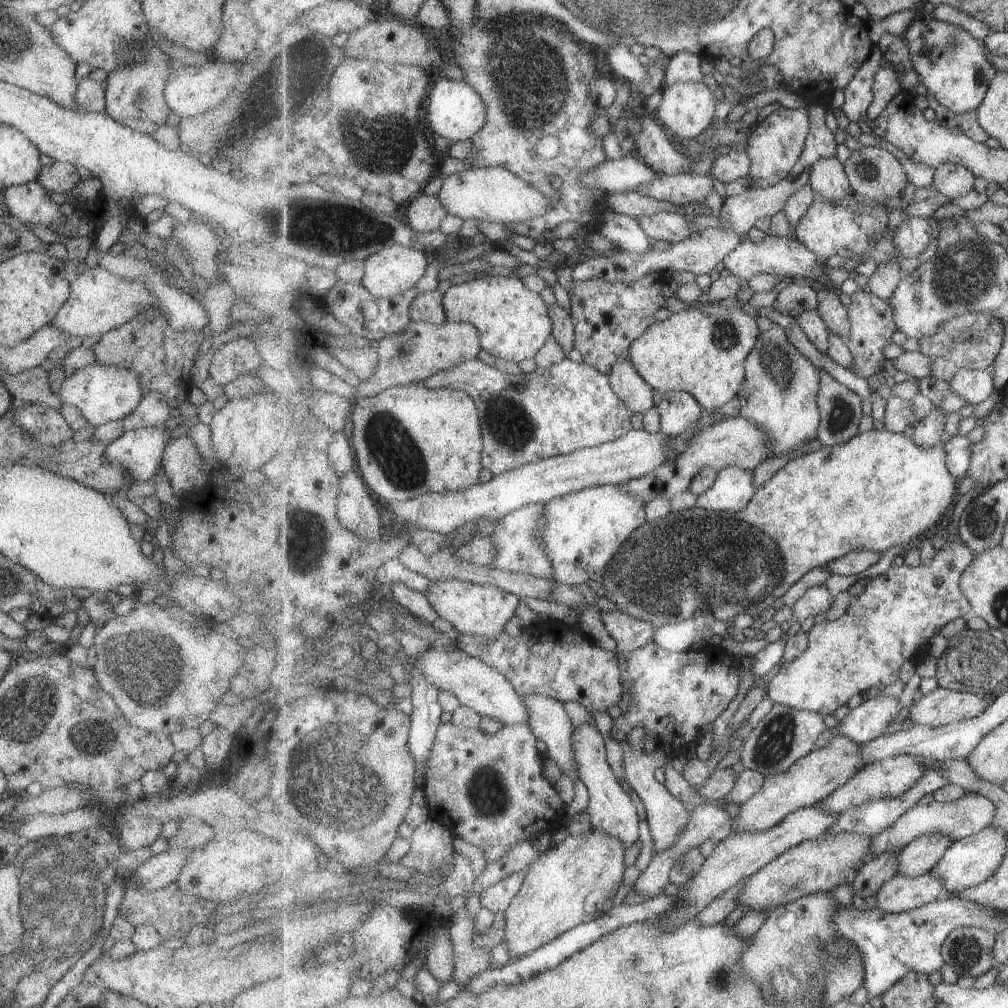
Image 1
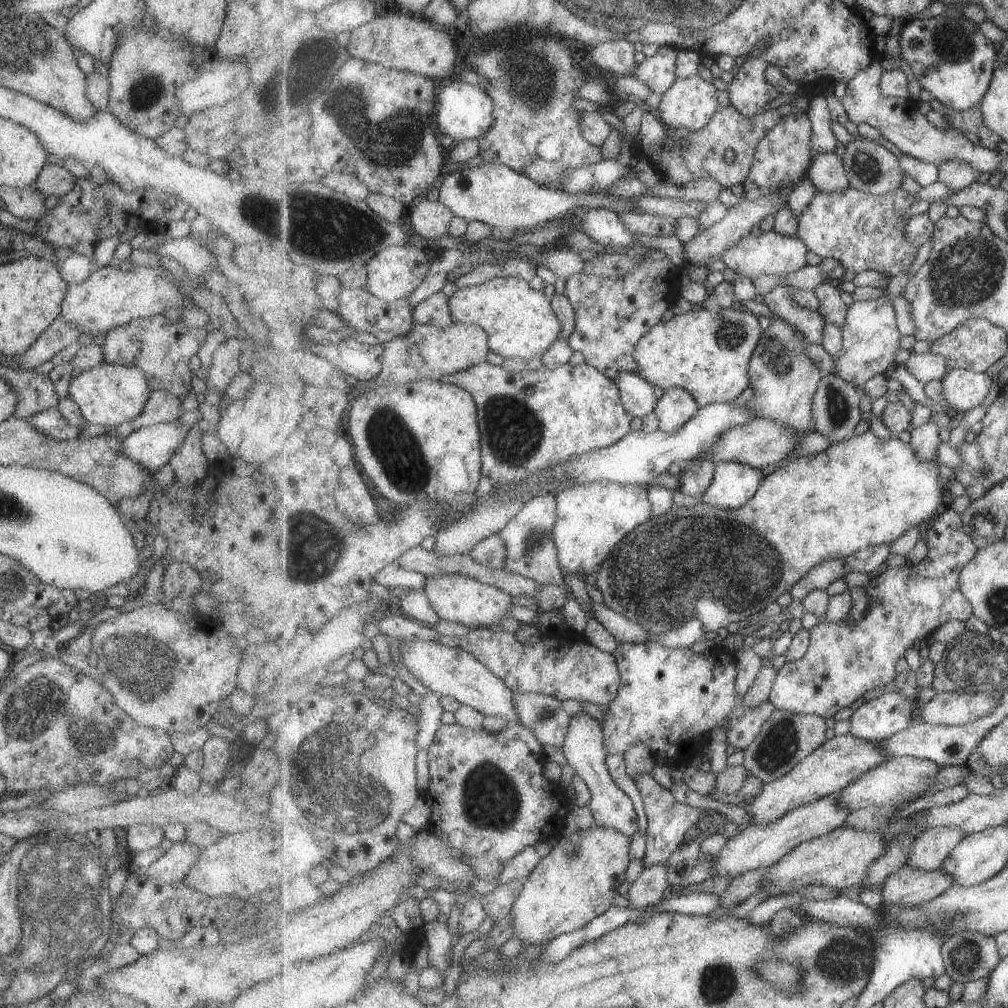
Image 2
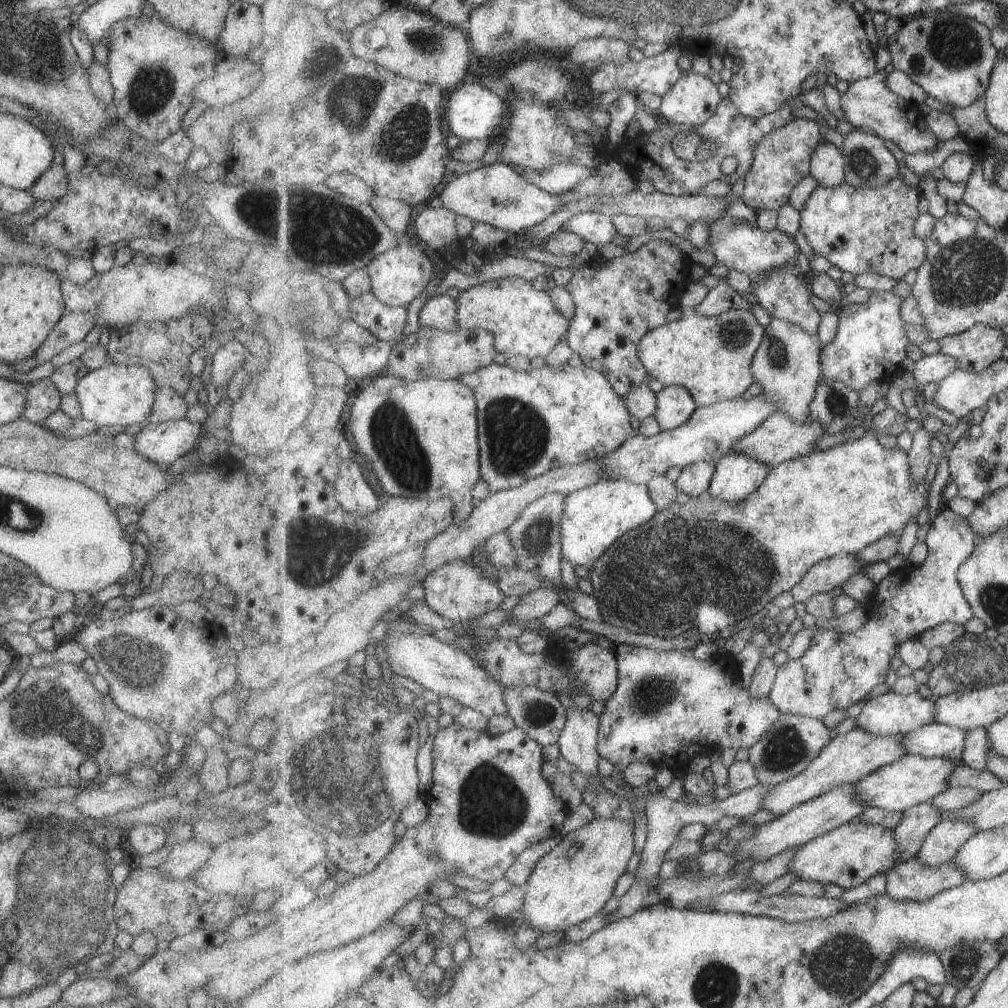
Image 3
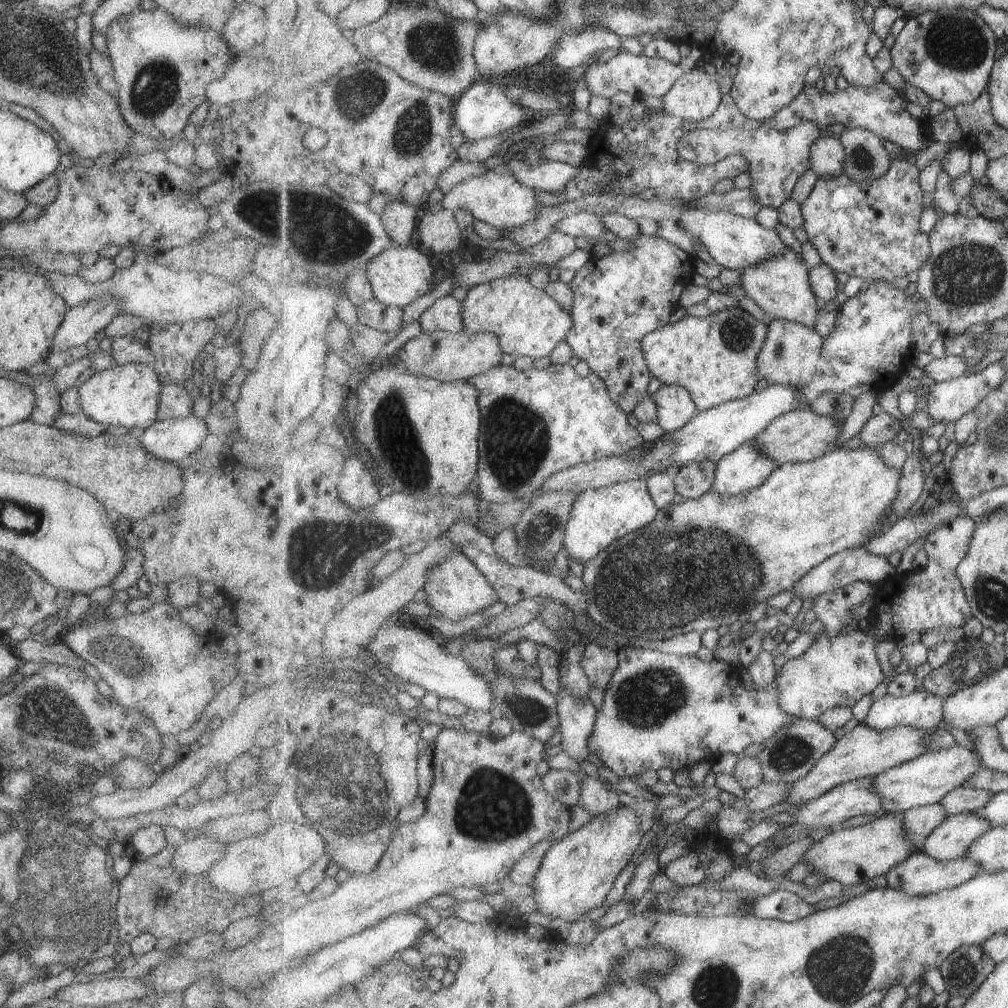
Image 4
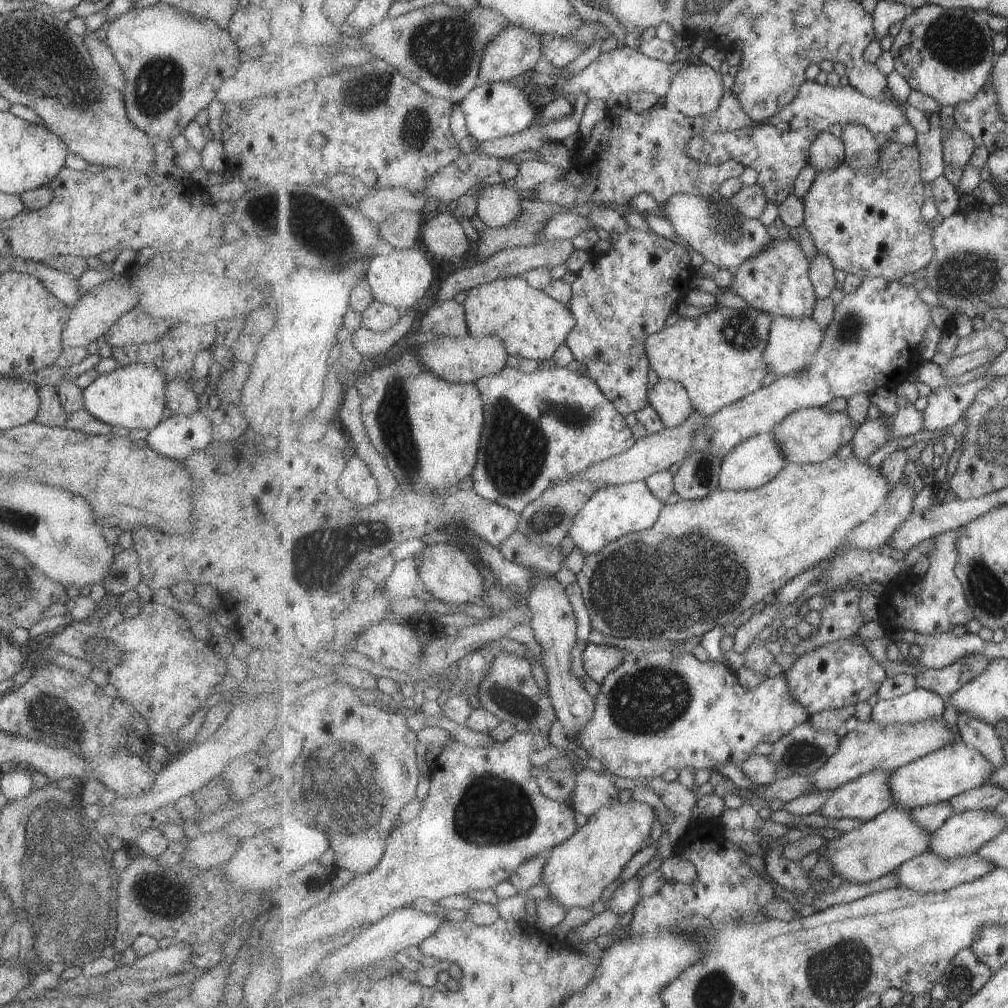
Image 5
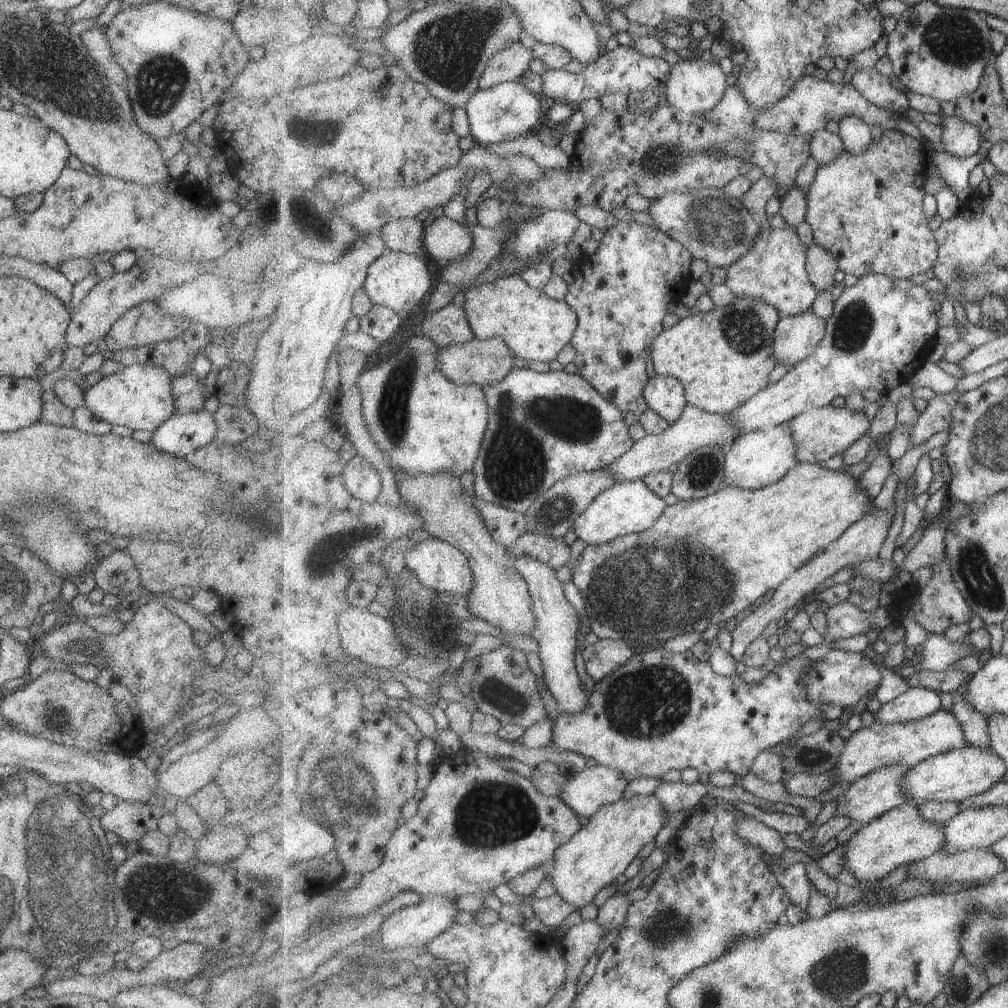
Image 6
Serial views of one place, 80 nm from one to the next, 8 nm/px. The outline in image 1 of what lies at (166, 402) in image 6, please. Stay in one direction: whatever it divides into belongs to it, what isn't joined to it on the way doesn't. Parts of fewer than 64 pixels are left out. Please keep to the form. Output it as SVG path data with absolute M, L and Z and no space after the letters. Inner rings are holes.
M95 362L65 377L57 396L61 402L76 406L88 423L97 426L111 420L121 420L131 414L137 408L142 394L138 376L131 369Z

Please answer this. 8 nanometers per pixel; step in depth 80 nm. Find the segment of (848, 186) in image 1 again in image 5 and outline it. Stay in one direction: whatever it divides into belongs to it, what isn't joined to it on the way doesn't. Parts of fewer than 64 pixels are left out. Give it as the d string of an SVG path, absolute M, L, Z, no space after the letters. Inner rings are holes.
M825 131L818 134L810 148L810 164L817 170L837 168L846 160L846 146L842 137Z

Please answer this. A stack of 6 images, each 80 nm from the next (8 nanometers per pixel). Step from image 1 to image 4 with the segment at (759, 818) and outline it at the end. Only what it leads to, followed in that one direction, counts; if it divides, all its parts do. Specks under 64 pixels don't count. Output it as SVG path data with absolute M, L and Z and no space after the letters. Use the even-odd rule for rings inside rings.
M858 723L850 732L841 732L835 746L828 751L807 776L797 779L789 791L787 804L803 804L822 797L836 786L860 778L876 777L893 767L909 762L928 752L928 735L931 731L908 726L879 730L867 723Z

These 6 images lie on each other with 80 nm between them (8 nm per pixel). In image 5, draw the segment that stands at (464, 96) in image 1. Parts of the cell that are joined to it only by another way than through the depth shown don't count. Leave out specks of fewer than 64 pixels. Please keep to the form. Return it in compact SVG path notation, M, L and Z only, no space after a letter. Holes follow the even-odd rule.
M519 81L479 84L459 105L469 134L481 143L522 133L531 128L533 124L540 123L541 109L536 107L535 103L531 102L531 98L523 92Z

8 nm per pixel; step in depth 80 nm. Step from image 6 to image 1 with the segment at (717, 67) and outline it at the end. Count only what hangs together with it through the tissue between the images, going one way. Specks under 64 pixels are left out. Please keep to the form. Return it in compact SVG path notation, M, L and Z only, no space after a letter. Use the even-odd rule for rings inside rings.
M702 81L676 82L662 91L662 100L655 114L668 134L679 139L698 137L710 127L717 108L717 98L713 90Z

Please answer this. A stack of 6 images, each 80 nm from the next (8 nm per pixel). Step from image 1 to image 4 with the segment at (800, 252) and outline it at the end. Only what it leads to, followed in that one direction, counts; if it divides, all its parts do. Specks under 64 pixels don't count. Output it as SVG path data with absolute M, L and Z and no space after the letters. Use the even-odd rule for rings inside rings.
M689 207L677 220L690 237L698 239L706 246L715 263L725 269L745 270L773 257L780 257L785 249L785 242L775 230L761 226L759 221L731 211L712 211L703 207Z

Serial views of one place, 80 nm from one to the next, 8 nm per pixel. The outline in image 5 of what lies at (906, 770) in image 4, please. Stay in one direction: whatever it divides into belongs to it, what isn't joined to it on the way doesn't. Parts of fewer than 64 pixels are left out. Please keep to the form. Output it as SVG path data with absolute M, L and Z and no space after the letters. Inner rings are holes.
M964 742L947 745L893 772L890 785L896 798L894 806L914 810L928 804L951 801L961 793L985 785L997 770L980 750L967 746Z

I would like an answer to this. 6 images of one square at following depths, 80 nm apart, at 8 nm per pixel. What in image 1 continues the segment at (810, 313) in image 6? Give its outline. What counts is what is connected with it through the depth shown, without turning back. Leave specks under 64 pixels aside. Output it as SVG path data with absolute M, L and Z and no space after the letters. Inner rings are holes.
M774 324L769 330L761 331L758 342L746 360L746 381L743 382L739 393L741 408L739 416L759 423L768 434L770 443L774 444L770 457L778 457L798 449L803 443L818 436L822 419L818 407L819 382L821 382L820 368L804 355L790 341L782 326Z

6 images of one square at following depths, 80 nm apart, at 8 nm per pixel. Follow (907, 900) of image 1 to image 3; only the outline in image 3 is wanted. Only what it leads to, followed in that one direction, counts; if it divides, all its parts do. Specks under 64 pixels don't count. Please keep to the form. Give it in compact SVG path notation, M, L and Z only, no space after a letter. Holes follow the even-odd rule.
M917 856L895 864L885 876L887 892L893 898L919 902L969 879L968 874L955 863L930 867Z

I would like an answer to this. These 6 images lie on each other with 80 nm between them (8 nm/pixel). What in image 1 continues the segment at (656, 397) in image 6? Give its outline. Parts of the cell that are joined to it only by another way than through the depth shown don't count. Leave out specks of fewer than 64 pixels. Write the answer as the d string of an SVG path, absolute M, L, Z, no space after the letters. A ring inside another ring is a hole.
M671 391L661 398L657 406L661 415L660 431L669 437L678 437L704 413L702 403L687 391Z

